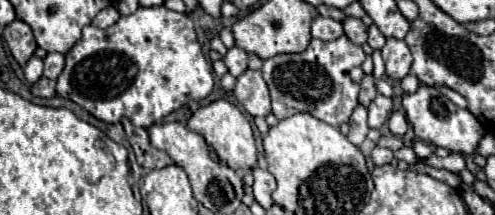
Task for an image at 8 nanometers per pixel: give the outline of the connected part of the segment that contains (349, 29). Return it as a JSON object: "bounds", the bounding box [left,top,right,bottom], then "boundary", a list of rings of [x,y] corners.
{"bounds":[342,16,366,44],"boundary":[[[346,16],[342,20],[342,26],[344,26],[344,34],[354,42],[354,44],[364,44],[366,42],[366,26],[360,18],[352,18],[352,16]]]}

